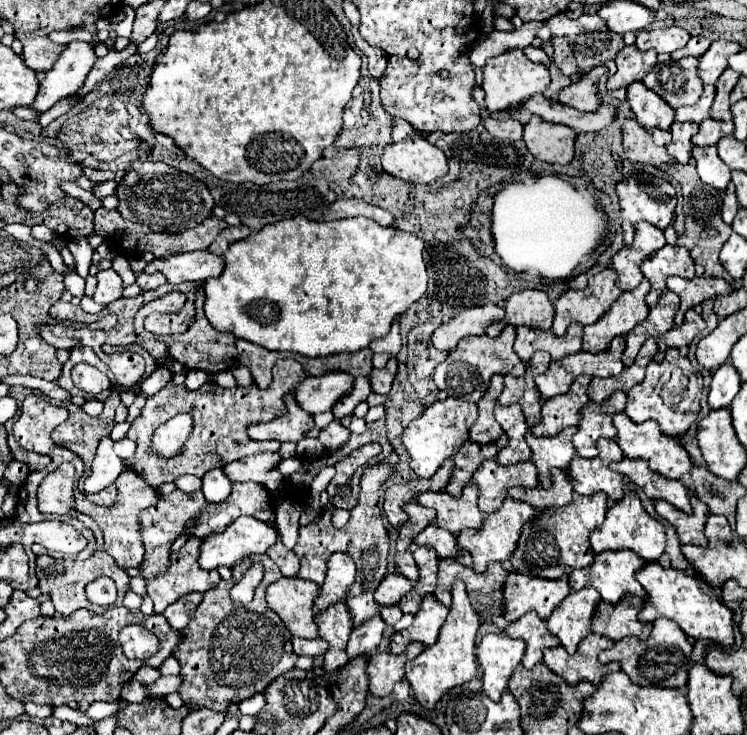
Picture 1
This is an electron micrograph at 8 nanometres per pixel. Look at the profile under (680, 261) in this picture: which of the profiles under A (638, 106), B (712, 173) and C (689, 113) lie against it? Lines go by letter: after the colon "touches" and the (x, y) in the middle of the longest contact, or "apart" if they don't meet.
A: apart
B: apart
C: apart

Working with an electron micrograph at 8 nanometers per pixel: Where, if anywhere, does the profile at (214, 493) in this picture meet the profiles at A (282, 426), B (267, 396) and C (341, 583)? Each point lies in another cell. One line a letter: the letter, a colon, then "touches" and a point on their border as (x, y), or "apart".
A: apart
B: touches (212, 469)
C: apart

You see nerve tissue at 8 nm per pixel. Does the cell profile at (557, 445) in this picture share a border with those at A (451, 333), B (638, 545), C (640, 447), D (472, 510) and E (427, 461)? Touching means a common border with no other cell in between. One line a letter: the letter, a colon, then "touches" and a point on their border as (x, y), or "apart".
A: apart
B: apart
C: apart
D: apart
E: apart

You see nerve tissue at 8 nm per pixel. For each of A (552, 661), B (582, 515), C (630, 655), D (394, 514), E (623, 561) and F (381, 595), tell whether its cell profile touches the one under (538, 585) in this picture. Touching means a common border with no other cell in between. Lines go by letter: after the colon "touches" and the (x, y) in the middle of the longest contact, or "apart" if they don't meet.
A: apart
B: touches (540, 576)
C: apart
D: apart
E: touches (569, 583)
F: apart

